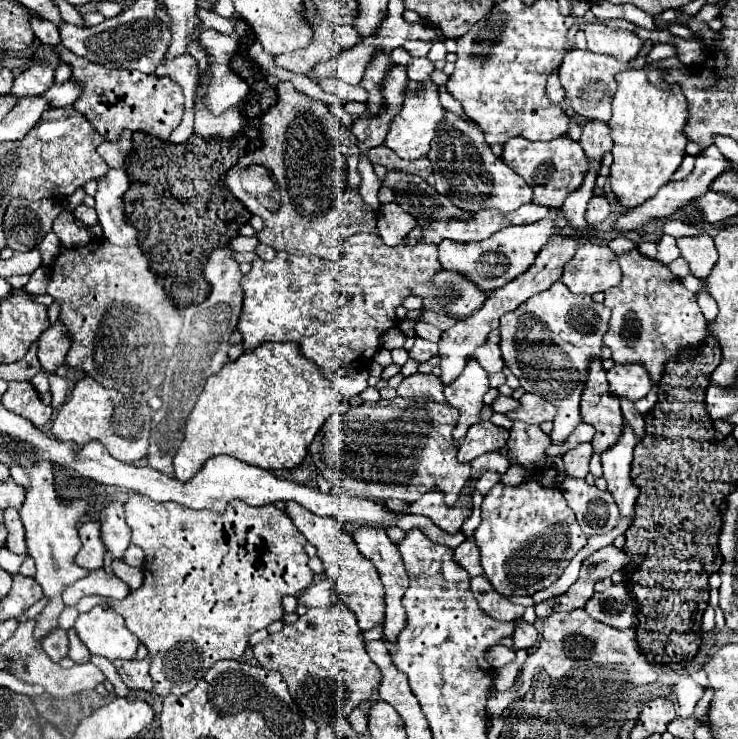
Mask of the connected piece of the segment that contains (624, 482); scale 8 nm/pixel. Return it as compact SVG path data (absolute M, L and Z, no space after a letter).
M625 426L625 432L621 434L619 442L601 454L603 478L607 480L607 490L617 500L621 520L633 516L633 506L639 496L639 490L631 480L631 460L635 444L637 438L633 438L633 430Z

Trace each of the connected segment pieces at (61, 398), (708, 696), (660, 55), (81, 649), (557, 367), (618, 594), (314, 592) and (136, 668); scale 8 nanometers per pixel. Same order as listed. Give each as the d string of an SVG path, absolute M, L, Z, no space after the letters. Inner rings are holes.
M49 374L49 384L51 384L51 406L53 406L55 410L59 410L59 408L65 404L65 400L67 400L69 384L67 384L65 378L61 378L61 376L57 376L57 374Z
M705 688L704 696L698 701L694 710L694 716L697 720L705 721L707 720L707 713L710 702L713 698L713 689L712 688Z
M655 44L651 54L647 56L647 64L663 60L663 58L669 58L669 56L675 56L675 48L671 44Z
M69 630L69 658L71 658L75 664L83 664L83 662L89 662L89 660L91 660L89 650L79 642L75 630Z
M555 282L549 290L531 296L517 310L501 318L499 346L507 368L519 378L525 392L543 396L557 408L553 432L549 434L553 444L563 444L581 422L579 400L587 382L587 368L593 358L601 358L609 318L611 310L607 306L593 302L587 294L573 294L563 282ZM569 344L573 344L573 352ZM565 362L571 362L571 366Z
M615 584L607 588L601 594L595 594L587 606L585 612L607 626L613 628L629 628L635 620L635 600L629 596L629 590L625 584Z
M325 578L325 580L309 586L297 598L297 602L299 602L299 606L305 606L305 608L323 608L323 606L331 606L333 604L333 598L335 598L333 596L333 586Z
M145 658L145 660L115 660L113 664L115 664L121 680L131 690L151 692L153 682L149 678L149 658Z

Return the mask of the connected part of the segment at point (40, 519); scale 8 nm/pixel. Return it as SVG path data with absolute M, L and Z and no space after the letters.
M35 462L31 466L17 464L9 468L11 468L11 478L27 490L27 498L19 514L25 526L27 552L37 564L35 580L47 596L47 606L43 608L35 626L35 632L33 632L37 642L41 642L41 638L49 634L49 630L55 630L59 626L59 614L63 610L63 600L61 600L63 588L89 574L85 568L79 568L75 564L75 554L81 550L81 540L79 540L75 522L85 514L87 500L73 500L73 502L59 500L55 486L53 486L53 466L49 462Z

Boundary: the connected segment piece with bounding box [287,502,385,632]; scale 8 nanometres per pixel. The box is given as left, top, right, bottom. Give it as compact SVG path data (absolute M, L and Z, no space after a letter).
M295 502L287 504L287 516L293 520L297 530L317 548L317 558L323 562L327 578L335 584L335 596L337 602L345 604L357 618L357 626L361 632L371 630L375 626L385 624L385 602L383 602L383 586L377 576L375 566L363 558L353 542L353 538L343 530L335 518L321 518L315 514L309 514L309 510L297 506Z

